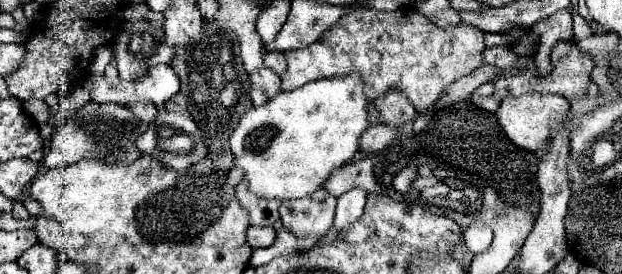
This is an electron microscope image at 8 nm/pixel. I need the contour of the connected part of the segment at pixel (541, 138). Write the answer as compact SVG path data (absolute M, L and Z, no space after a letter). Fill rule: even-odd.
M526 93L522 97L506 97L496 111L498 123L504 127L506 135L522 149L528 151L542 151L548 147L548 139L552 129L558 123L564 123L570 117L570 103L562 95L540 95L540 93Z

